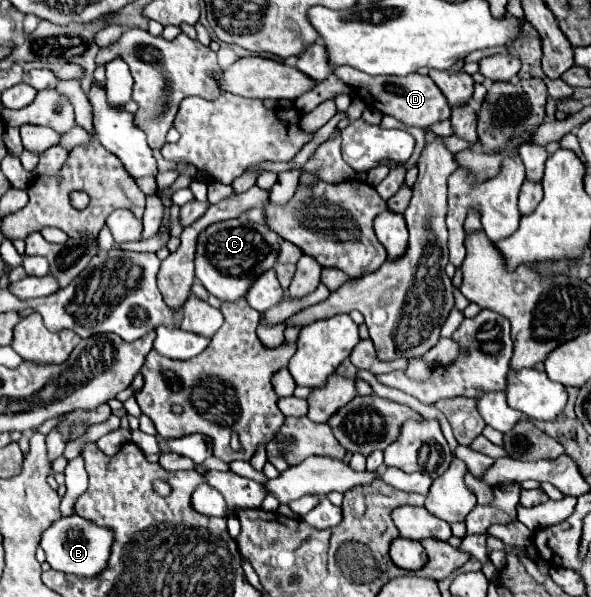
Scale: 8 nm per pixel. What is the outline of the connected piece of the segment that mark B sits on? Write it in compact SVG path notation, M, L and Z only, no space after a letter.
M77 514L55 520L55 524L51 524L41 536L41 548L45 550L47 562L53 570L75 574L75 576L85 576L85 578L97 576L107 566L111 544L113 544L111 530L99 528L99 526L83 520Z

